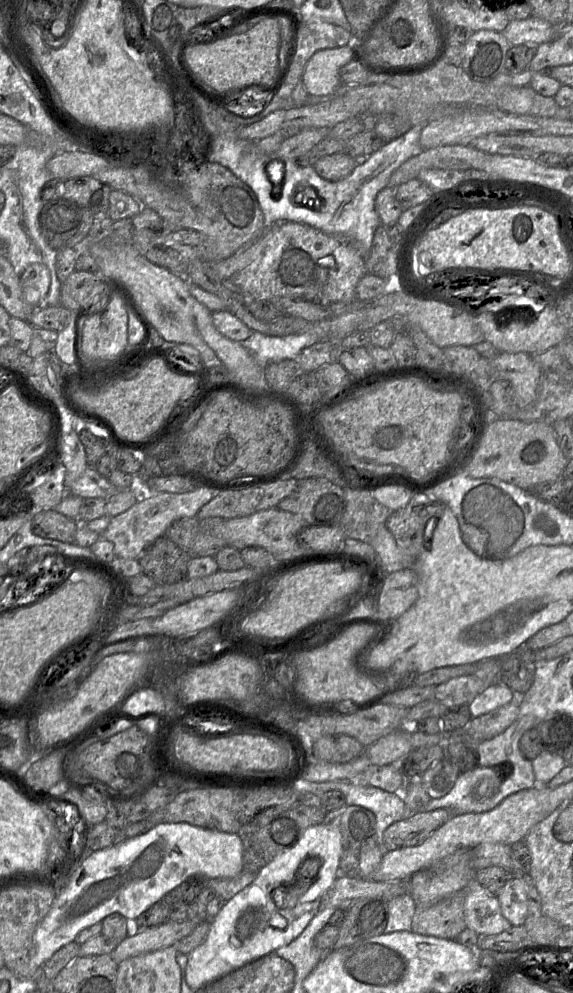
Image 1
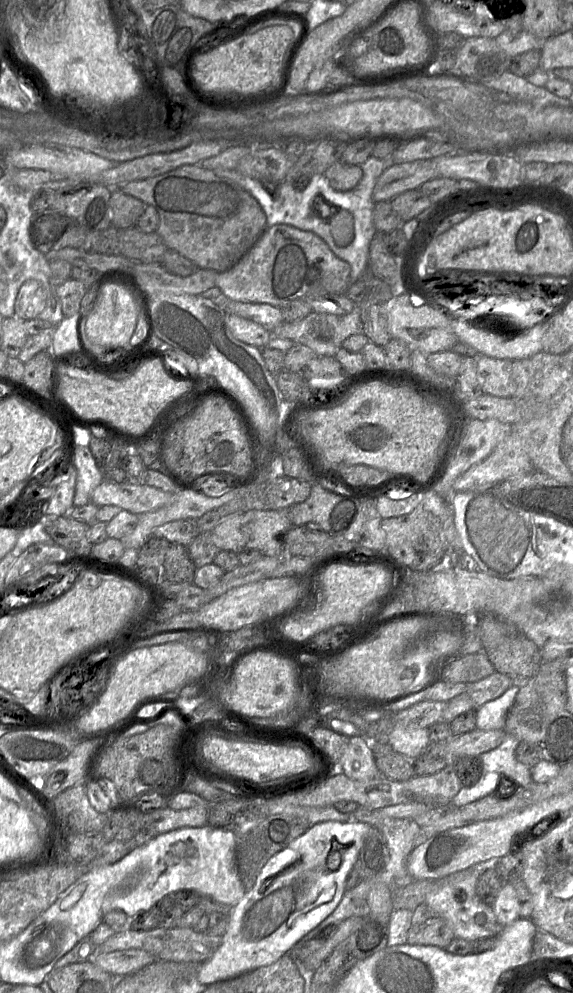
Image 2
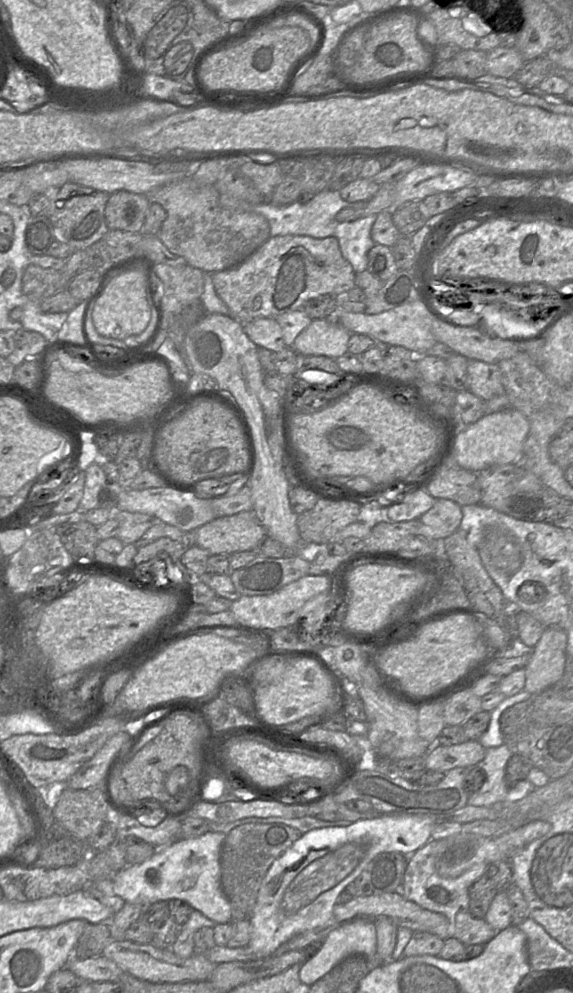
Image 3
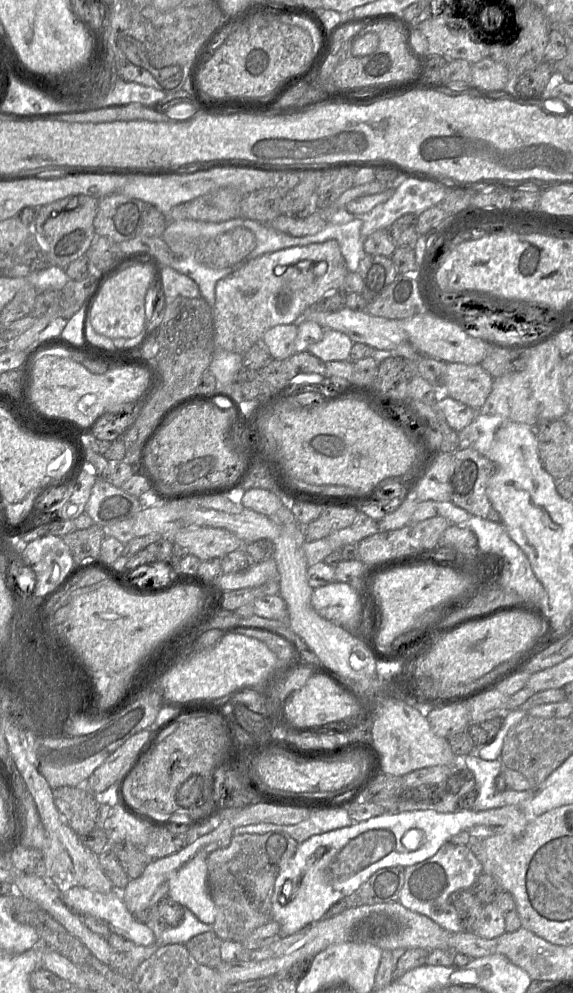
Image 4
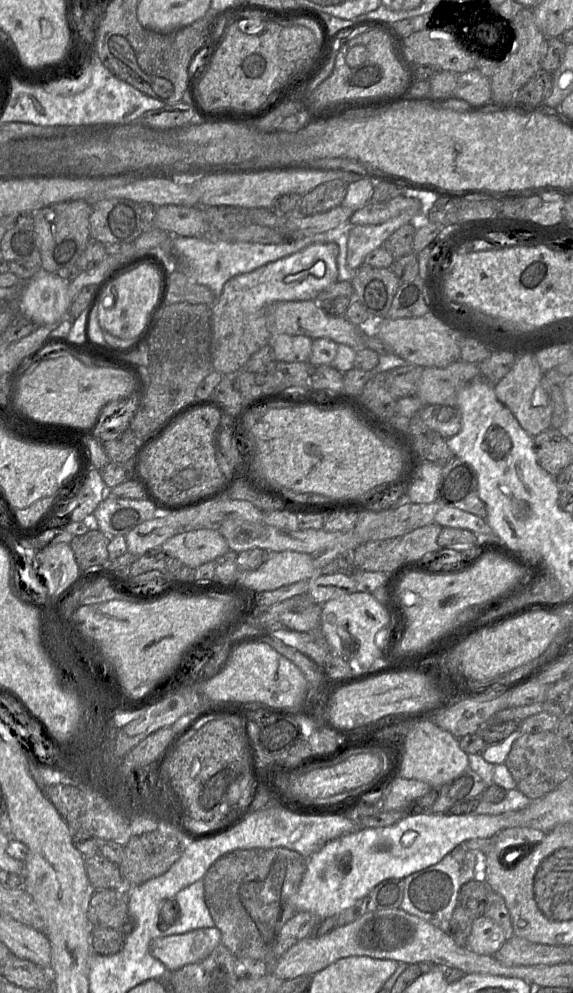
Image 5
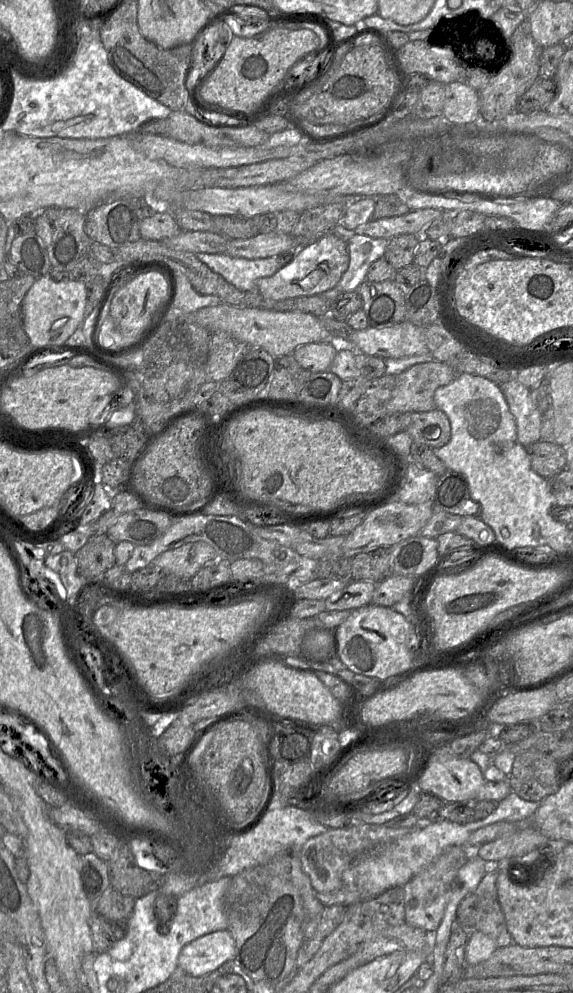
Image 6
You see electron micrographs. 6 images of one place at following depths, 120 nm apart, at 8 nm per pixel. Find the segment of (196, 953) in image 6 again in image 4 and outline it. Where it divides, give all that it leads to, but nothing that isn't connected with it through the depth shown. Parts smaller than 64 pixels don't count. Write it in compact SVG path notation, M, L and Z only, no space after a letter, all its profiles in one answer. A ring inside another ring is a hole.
M67 883L62 892L64 903L80 915L94 916L107 924L111 933L122 935L135 945L151 946L156 938L153 931L127 909L119 891L101 893Z

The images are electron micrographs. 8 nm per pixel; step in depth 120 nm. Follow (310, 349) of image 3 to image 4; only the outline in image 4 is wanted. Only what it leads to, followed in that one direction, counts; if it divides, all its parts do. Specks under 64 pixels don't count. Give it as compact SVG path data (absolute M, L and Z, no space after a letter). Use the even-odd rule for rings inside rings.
M325 329L323 338L310 345L307 351L324 362L344 361L349 359L352 346L353 341L346 334Z

